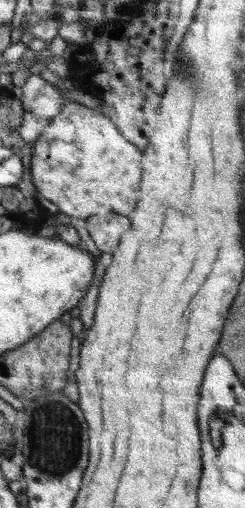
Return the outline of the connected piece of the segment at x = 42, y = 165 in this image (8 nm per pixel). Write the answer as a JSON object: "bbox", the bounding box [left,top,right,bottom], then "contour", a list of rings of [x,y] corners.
{"bbox":[31,100,143,220],"contour":[[[73,100],[69,101],[44,128],[41,136],[34,143],[34,157],[31,156],[32,181],[36,189],[67,216],[87,220],[92,216],[104,216],[110,211],[128,215],[138,205],[138,185],[142,181],[140,157],[143,152],[124,139],[118,125],[100,110],[88,108]]]}

